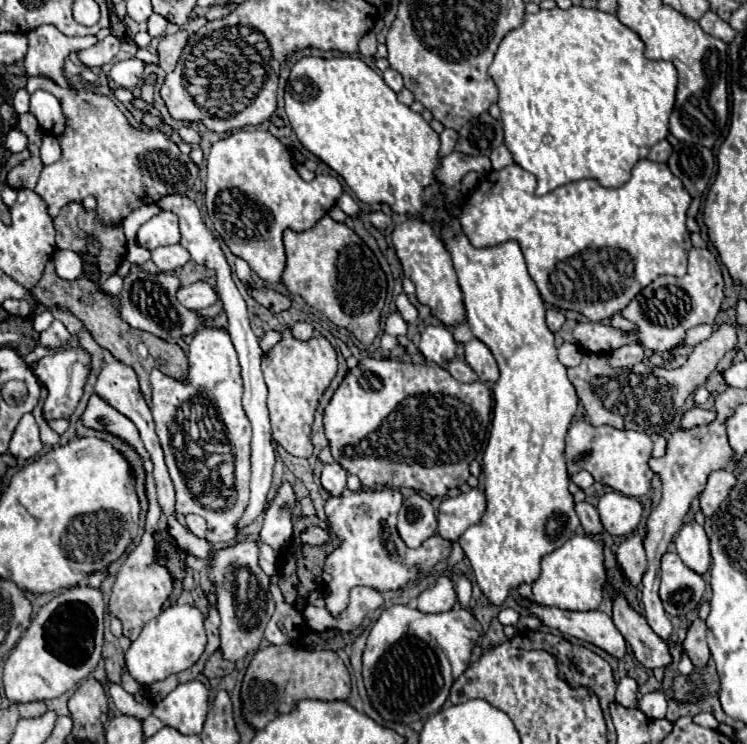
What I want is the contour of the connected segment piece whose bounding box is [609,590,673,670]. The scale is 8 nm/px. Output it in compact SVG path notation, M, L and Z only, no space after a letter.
M609 590L615 598L613 602L613 622L617 630L623 634L623 638L629 642L635 658L649 670L655 668L667 668L673 662L673 656L669 652L669 646L665 640L661 640L647 624L647 620L629 608L625 598L615 596L613 590Z

